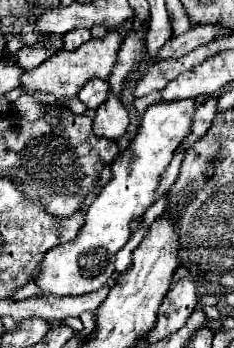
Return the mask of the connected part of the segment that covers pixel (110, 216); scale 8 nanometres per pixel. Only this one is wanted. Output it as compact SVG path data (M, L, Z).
M192 98L152 104L144 112L142 124L128 150L124 150L112 166L114 178L102 188L88 208L86 224L82 226L82 232L78 232L78 238L70 244L52 248L44 258L44 268L36 278L36 284L44 292L54 296L82 296L106 286L106 280L114 274L114 258L130 238L130 222L152 204L160 174L170 164L182 138L190 134L194 112L196 100Z

